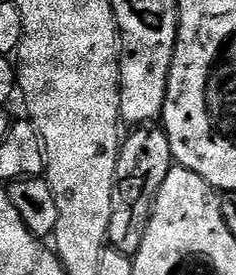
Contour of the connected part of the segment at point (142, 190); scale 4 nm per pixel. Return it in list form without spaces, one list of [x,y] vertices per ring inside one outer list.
[[[147,124],[130,132],[132,134],[122,139],[119,148],[107,241],[110,249],[134,256],[141,248],[141,240],[145,240],[145,228],[151,219],[155,197],[161,184],[165,184],[165,176],[169,176],[173,159],[167,133],[162,128]]]

